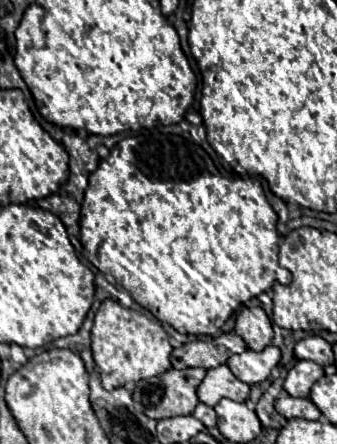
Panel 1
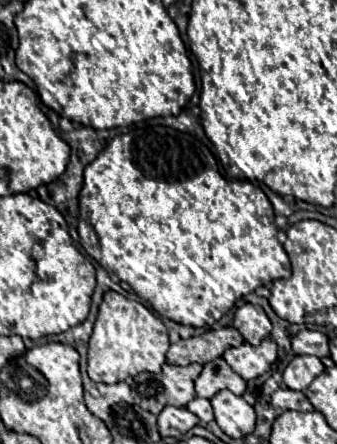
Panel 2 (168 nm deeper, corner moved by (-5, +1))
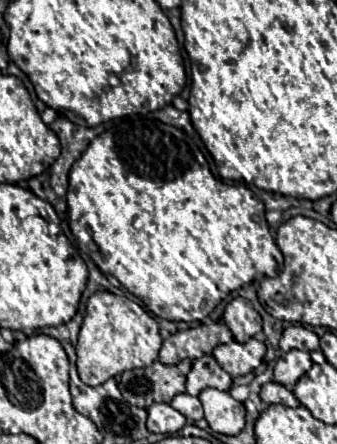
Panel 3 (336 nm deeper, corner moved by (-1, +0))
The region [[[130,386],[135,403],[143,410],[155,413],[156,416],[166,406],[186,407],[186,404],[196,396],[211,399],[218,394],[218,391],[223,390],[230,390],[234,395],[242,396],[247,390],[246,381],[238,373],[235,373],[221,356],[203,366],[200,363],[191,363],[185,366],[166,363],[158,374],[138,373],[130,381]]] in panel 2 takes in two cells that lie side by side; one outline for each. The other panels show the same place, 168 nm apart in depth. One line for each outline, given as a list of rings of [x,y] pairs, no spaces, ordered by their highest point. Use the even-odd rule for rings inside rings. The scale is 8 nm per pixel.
[[[220,356],[203,365],[195,382],[195,392],[198,397],[211,399],[218,391],[223,390],[230,390],[234,395],[242,396],[247,386],[246,381]]]
[[[191,363],[185,366],[164,364],[162,371],[154,373],[138,373],[130,381],[131,394],[135,403],[143,410],[159,415],[166,406],[186,407],[186,404],[196,398],[195,382],[202,372],[203,366],[200,363]]]

